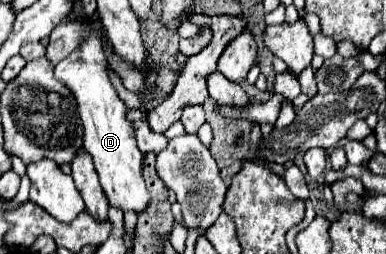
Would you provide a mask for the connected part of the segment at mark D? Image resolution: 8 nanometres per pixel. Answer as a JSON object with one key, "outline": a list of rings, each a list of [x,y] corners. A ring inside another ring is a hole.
{"outline":[[[101,29],[91,31],[89,37],[77,47],[73,53],[69,53],[57,67],[55,77],[63,81],[75,95],[79,103],[79,115],[85,127],[85,151],[91,153],[95,171],[99,175],[99,183],[103,187],[103,193],[109,201],[109,205],[121,209],[121,211],[133,211],[141,215],[147,209],[147,203],[151,201],[151,193],[145,187],[145,181],[141,177],[141,161],[143,153],[137,149],[135,143],[135,131],[131,127],[131,121],[125,119],[125,113],[129,111],[125,103],[117,97],[115,87],[109,81],[107,75],[107,61],[105,51],[101,45]]]}

